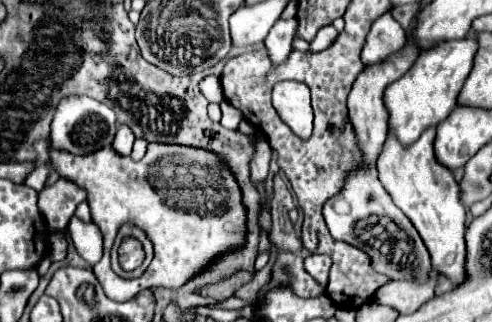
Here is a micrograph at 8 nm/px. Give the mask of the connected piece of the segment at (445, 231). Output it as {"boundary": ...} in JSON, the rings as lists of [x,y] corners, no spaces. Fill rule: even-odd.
{"boundary":[[[426,129],[426,133],[422,133],[422,137],[410,149],[402,149],[398,141],[388,137],[384,151],[378,157],[378,173],[384,189],[392,195],[394,205],[404,211],[424,239],[424,245],[432,257],[432,267],[440,275],[446,275],[454,287],[458,287],[468,279],[464,241],[466,209],[458,199],[460,189],[452,171],[442,167],[434,157],[434,135],[436,129]]]}

